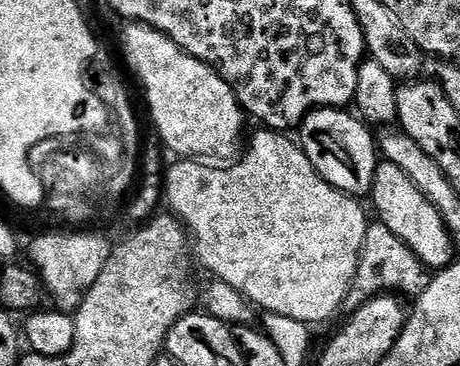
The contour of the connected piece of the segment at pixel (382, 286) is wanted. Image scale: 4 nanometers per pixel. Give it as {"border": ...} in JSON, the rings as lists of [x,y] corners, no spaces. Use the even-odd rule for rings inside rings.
{"border":[[[376,220],[366,228],[366,236],[362,244],[356,275],[348,293],[347,305],[352,308],[358,307],[385,292],[391,292],[396,296],[409,294],[409,299],[414,300],[419,294],[426,292],[429,281],[430,271],[422,264],[422,260],[418,260],[418,256],[410,252],[408,245],[398,240],[394,232],[390,232],[390,228],[386,228]]]}

